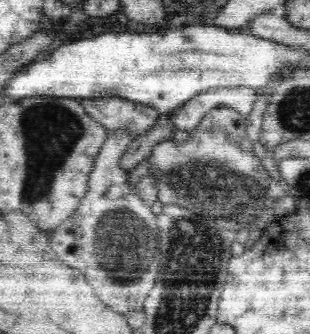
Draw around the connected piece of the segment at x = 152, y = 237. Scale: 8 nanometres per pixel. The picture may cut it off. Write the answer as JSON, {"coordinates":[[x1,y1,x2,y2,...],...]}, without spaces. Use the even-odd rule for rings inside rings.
{"coordinates":[[115,131,108,135,88,177,87,193,75,208,73,215,49,232,50,246,60,262,82,271,92,280,99,299,125,318,130,311,144,311,145,298,155,285,160,265,159,226,156,215,153,214,152,206,143,203,137,188,129,182,129,173,123,171,119,164,132,140,128,131]]}

